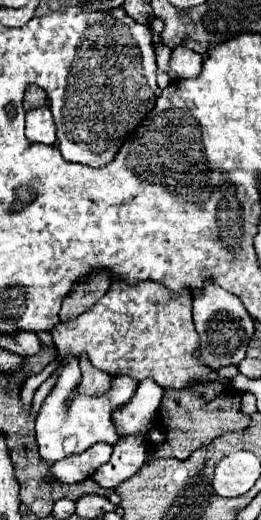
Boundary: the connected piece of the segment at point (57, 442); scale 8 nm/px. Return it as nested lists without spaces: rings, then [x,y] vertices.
[[[65,355],[57,367],[57,381],[51,389],[51,393],[45,397],[45,401],[41,403],[37,421],[35,421],[35,431],[37,431],[37,447],[39,447],[39,455],[45,461],[59,461],[67,455],[75,455],[85,451],[87,447],[103,441],[103,443],[117,443],[119,435],[111,423],[111,413],[123,405],[125,401],[131,399],[131,395],[137,389],[137,381],[123,375],[123,377],[113,377],[111,379],[111,387],[101,393],[101,395],[81,395],[77,391],[79,383],[81,383],[81,369],[79,369],[79,361],[75,355]]]

